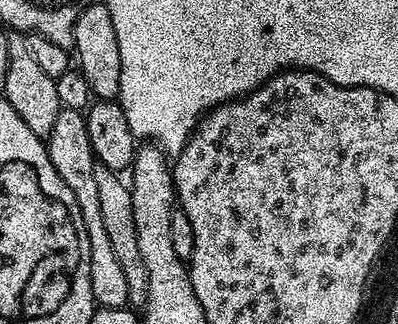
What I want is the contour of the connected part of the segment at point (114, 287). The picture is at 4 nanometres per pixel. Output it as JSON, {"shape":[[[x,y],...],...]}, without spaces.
{"shape":[[[62,107],[60,114],[56,114],[52,134],[45,137],[44,143],[48,150],[48,158],[52,158],[52,166],[56,166],[56,174],[60,174],[60,178],[64,178],[68,190],[72,190],[72,194],[76,194],[76,202],[80,206],[80,214],[84,218],[84,230],[88,230],[90,273],[92,274],[92,294],[95,305],[103,308],[127,307],[128,282],[124,282],[124,270],[120,270],[120,262],[116,262],[116,253],[112,251],[112,242],[108,242],[108,234],[104,231],[104,221],[100,218],[96,178],[92,175],[96,161],[92,142],[88,138],[85,115],[76,109]]]}

